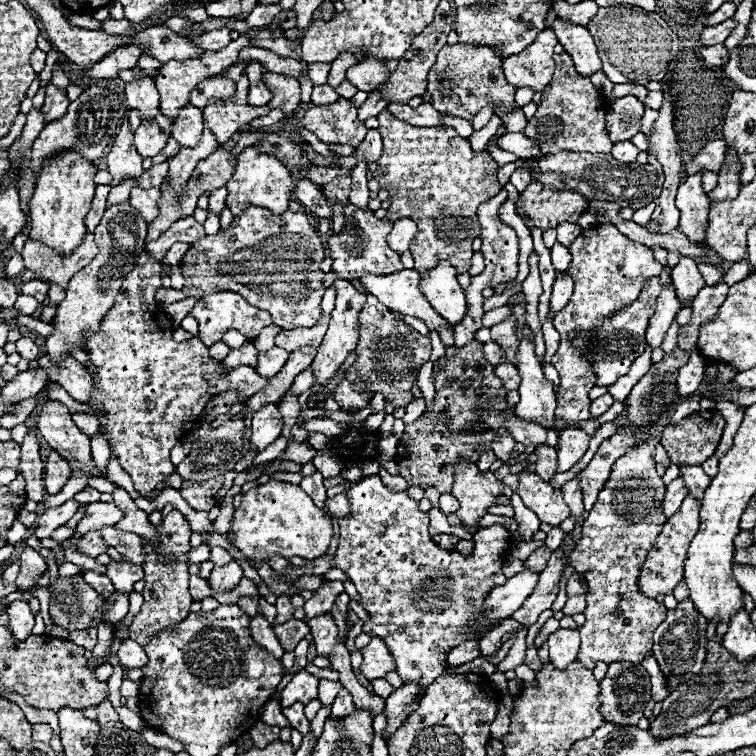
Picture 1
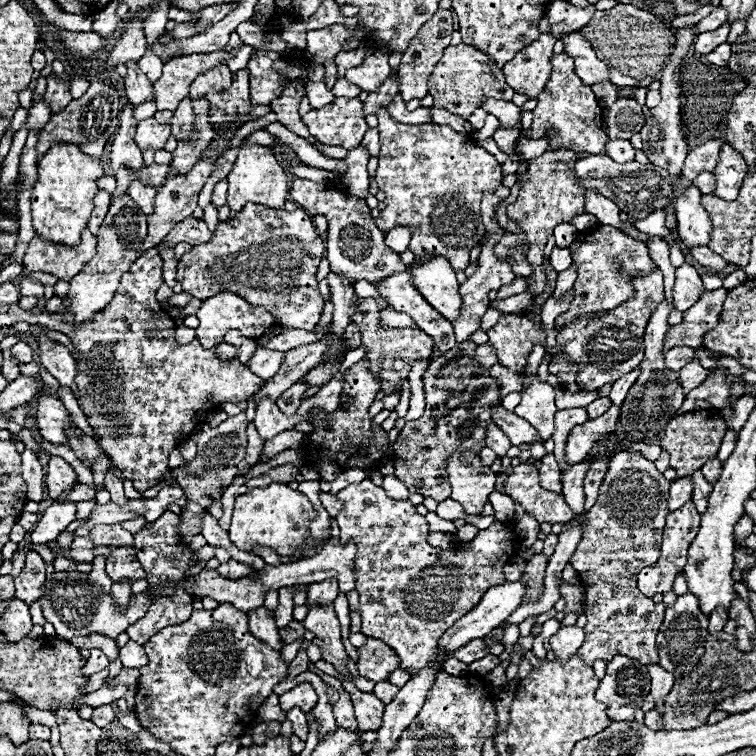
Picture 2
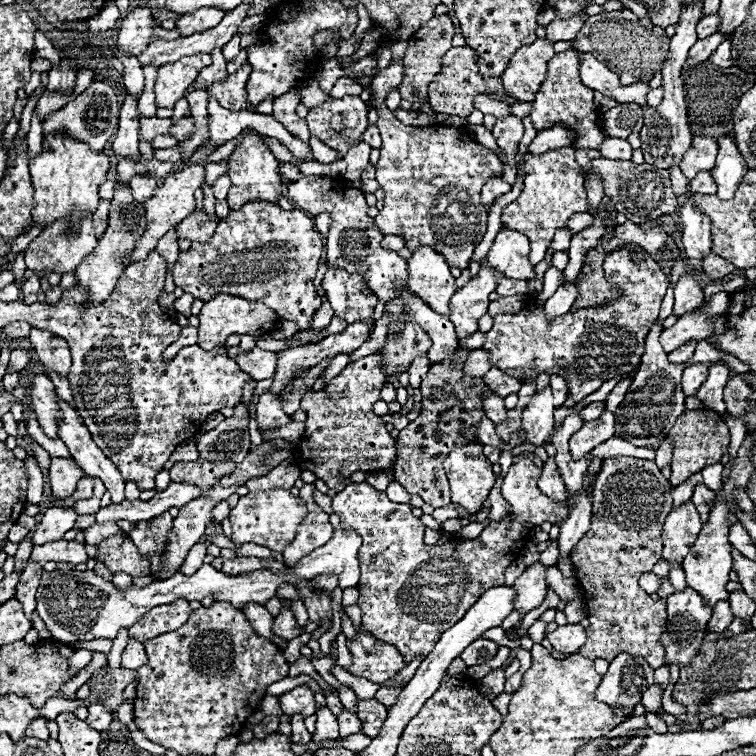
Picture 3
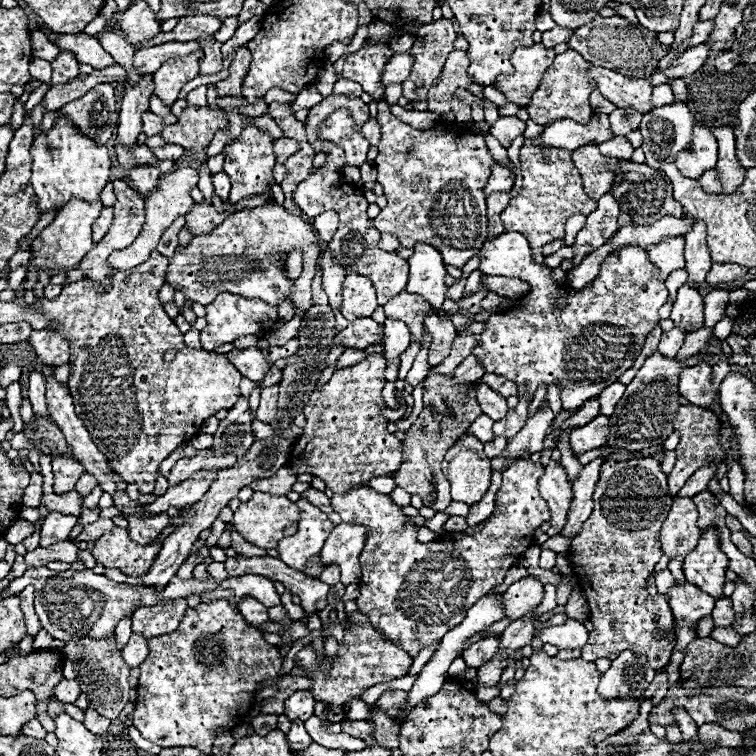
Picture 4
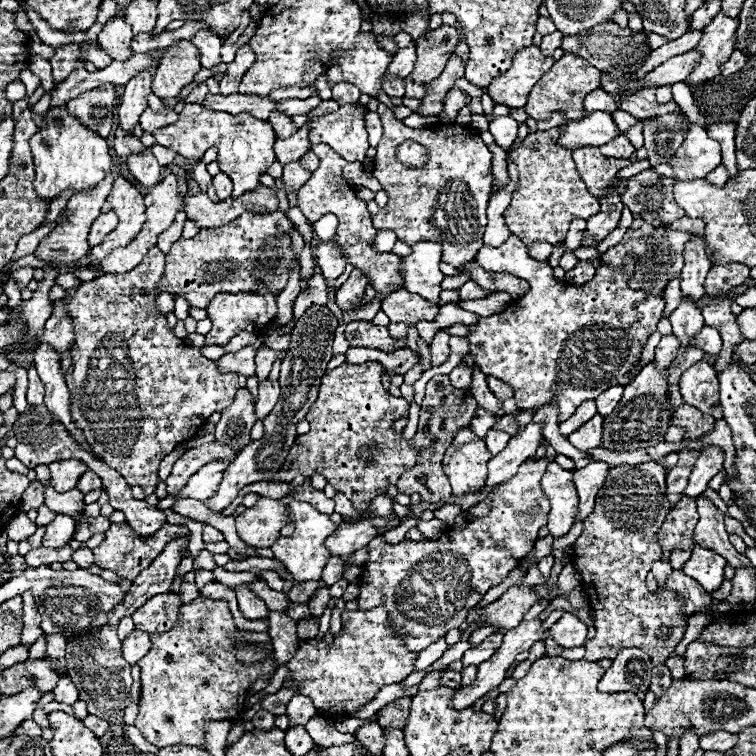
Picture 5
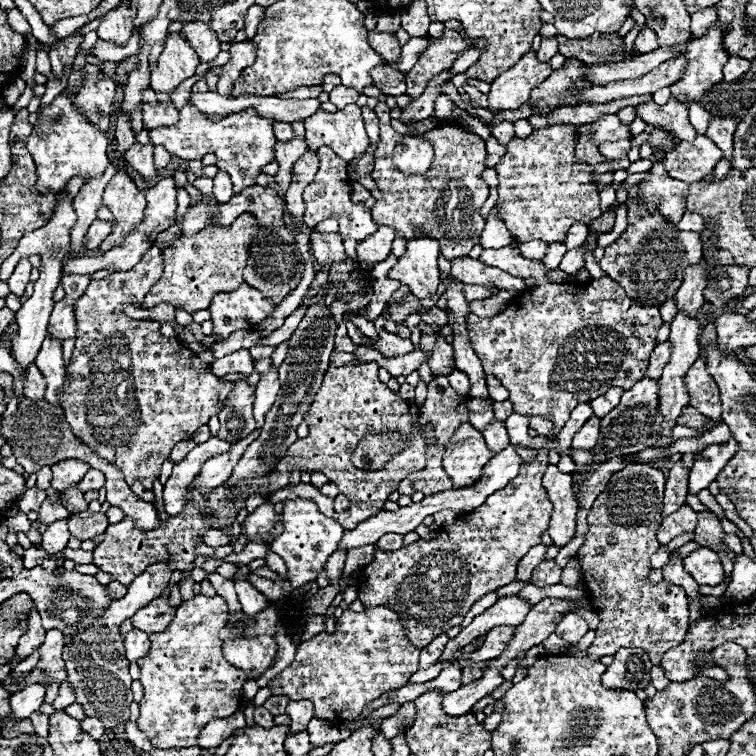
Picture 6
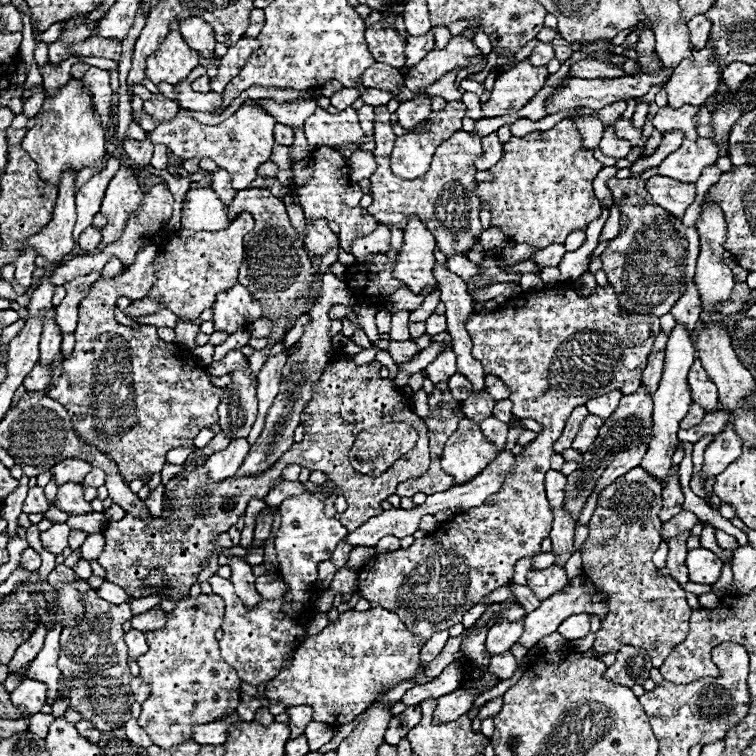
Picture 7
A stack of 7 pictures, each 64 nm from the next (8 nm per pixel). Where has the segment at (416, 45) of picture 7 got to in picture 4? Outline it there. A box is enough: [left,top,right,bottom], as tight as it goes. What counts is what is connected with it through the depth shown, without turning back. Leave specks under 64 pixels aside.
[382,52,412,84]

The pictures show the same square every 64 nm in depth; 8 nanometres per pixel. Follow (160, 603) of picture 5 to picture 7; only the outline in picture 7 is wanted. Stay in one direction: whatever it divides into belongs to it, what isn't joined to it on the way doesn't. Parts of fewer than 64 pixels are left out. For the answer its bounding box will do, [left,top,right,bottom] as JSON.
[132,608,166,632]

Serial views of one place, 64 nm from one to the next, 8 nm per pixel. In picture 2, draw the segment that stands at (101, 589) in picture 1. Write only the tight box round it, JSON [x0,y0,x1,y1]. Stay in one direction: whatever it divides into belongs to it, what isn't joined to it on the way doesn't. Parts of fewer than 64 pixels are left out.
[88,555,113,592]

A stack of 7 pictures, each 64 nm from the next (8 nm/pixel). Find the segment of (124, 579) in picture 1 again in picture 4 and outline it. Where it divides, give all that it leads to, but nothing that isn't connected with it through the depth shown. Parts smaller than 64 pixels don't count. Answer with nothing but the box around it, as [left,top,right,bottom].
[92,526,174,578]

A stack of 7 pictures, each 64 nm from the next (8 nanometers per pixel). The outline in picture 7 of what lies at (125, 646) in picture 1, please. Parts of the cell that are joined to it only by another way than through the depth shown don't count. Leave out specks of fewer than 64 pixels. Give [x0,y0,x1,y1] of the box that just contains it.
[124,628,148,658]

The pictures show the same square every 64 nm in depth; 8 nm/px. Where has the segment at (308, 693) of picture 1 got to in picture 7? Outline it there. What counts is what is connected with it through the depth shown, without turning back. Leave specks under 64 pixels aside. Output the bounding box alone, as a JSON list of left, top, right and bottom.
[286,706,312,738]

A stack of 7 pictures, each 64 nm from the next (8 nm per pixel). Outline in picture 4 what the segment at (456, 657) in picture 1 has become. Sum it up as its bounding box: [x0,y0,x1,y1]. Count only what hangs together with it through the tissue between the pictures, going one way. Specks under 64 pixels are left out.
[462,636,500,668]

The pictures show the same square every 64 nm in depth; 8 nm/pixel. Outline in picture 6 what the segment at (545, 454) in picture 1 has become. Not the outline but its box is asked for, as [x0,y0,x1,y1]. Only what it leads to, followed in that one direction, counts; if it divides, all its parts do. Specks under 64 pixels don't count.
[542,466,576,546]

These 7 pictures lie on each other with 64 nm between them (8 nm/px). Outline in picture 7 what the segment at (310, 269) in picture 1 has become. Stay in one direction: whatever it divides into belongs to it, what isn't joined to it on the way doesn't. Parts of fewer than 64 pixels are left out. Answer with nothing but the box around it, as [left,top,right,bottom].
[126,212,252,320]

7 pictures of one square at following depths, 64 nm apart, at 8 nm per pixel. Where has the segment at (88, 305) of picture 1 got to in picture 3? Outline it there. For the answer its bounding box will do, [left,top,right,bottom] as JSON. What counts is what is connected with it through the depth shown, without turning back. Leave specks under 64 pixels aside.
[76,182,146,304]

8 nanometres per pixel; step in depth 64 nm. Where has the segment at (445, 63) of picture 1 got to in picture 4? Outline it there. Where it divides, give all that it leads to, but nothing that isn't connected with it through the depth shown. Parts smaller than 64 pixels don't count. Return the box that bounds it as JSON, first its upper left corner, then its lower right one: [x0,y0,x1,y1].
[426,50,472,122]

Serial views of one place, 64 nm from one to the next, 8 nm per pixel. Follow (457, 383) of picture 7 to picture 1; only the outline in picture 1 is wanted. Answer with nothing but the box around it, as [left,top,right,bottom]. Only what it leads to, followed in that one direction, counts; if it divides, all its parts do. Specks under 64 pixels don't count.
[482,342,502,366]

